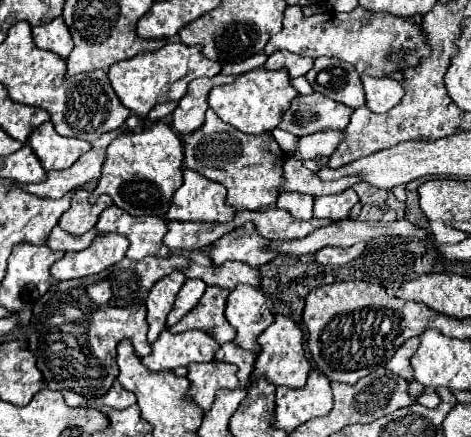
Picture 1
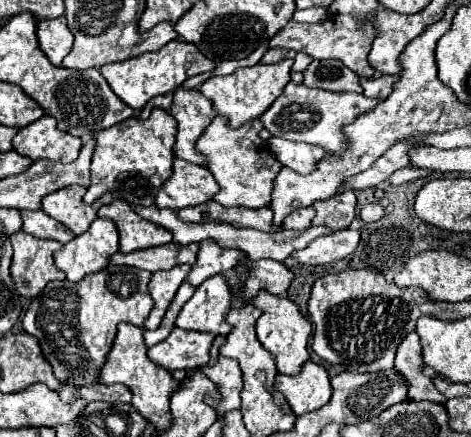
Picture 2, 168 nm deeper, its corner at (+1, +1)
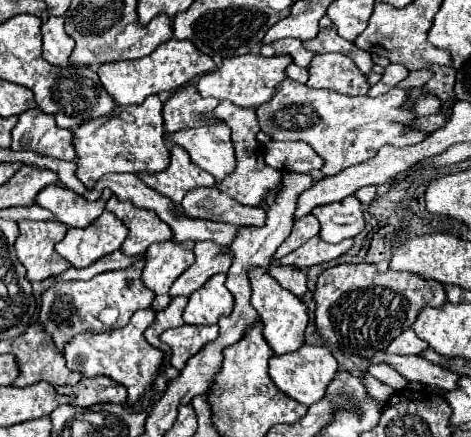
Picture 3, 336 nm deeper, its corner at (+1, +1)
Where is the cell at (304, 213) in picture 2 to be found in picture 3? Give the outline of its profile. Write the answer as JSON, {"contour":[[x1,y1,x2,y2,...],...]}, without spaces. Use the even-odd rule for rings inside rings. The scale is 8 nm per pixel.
{"contour":[[306,215,298,221,294,221,292,233,286,237,286,241,280,245,280,249,276,249,276,253,272,255,272,263,278,263,284,255,292,253,294,249,298,249,304,241,308,241,314,235,318,235,318,219,314,215]]}

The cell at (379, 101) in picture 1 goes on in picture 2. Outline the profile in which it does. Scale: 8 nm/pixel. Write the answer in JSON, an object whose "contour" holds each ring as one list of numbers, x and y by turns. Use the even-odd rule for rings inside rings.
{"contour":[[382,75,382,77,360,77,360,85,364,87,366,97,386,99,392,91,396,75]]}

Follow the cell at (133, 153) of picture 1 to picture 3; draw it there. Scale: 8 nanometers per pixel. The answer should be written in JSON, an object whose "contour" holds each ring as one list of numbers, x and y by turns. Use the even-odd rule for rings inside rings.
{"contour":[[152,95,142,105,118,105,112,115,82,123,74,131,72,145,76,149,76,177,86,185,86,189,92,189,106,173,158,173,166,169,170,161,170,151,166,149,162,133,162,101]]}

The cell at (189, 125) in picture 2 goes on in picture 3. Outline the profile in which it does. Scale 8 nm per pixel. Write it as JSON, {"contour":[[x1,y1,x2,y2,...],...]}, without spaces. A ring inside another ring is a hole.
{"contour":[[216,119,214,125,184,129,182,133,174,133,174,137,168,139,174,145,182,145,200,169,206,169,214,175,216,183,220,183,222,177,228,177,236,169,230,127,220,119]]}

